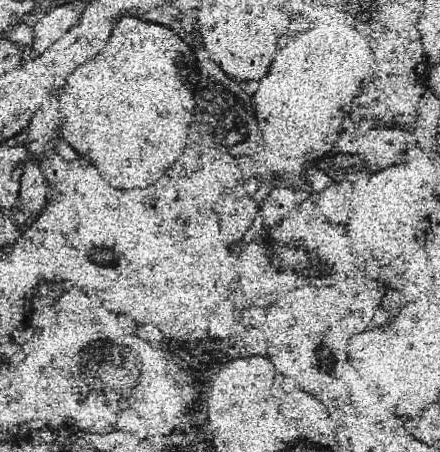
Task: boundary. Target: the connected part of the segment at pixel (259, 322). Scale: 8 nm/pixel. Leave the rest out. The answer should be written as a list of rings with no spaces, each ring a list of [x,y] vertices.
[[[254,307],[244,311],[244,327],[246,329],[260,329],[264,327],[264,311],[258,311]]]

